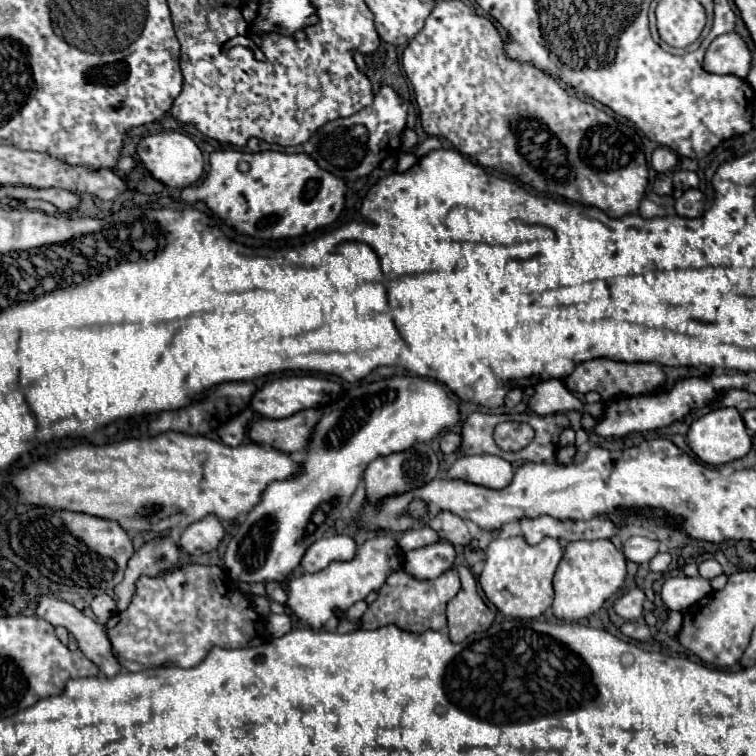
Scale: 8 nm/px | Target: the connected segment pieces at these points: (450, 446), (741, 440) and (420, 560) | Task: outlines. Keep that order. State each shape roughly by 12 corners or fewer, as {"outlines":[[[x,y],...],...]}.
{"outlines":[[[455,432],[441,436],[441,452],[453,454],[459,450],[461,436]],[[717,408],[695,420],[687,444],[711,466],[751,450],[741,414]],[[449,542],[411,550],[403,570],[415,578],[437,578],[453,566]]]}

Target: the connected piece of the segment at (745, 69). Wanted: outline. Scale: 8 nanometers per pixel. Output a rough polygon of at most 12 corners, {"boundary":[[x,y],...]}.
{"boundary":[[737,32],[717,36],[703,70],[747,78],[751,54]]}

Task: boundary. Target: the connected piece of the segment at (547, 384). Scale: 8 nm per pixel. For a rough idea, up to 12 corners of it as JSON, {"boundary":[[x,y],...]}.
{"boundary":[[561,380],[535,388],[529,408],[539,416],[573,410],[598,421],[605,403],[583,404]]}

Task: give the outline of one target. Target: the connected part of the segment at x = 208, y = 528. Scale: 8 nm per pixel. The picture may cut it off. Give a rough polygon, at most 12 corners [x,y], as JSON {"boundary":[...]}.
{"boundary":[[217,516],[193,522],[179,546],[191,556],[211,552],[225,530]]}

